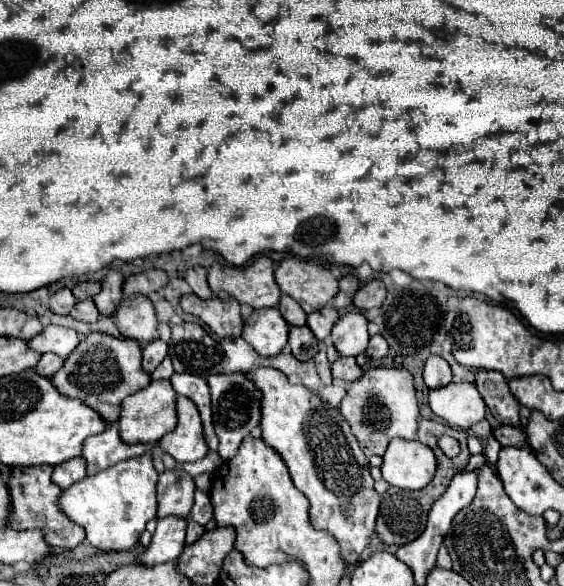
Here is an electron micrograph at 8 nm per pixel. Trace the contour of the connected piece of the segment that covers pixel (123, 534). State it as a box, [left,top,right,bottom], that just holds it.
[59,456,157,550]

